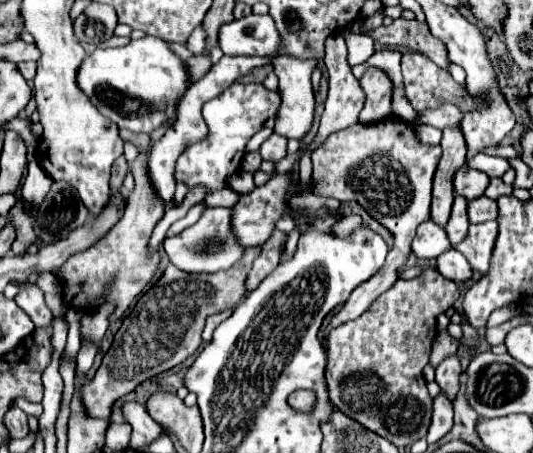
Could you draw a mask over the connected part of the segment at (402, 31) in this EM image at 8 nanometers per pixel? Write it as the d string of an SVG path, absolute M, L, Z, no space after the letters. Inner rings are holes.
M403 17L395 19L389 27L381 25L377 29L365 31L375 43L383 47L393 47L393 49L411 49L423 55L429 55L431 61L435 61L441 69L449 67L449 57L447 57L447 47L441 39L433 37L427 23L419 21L407 21Z

